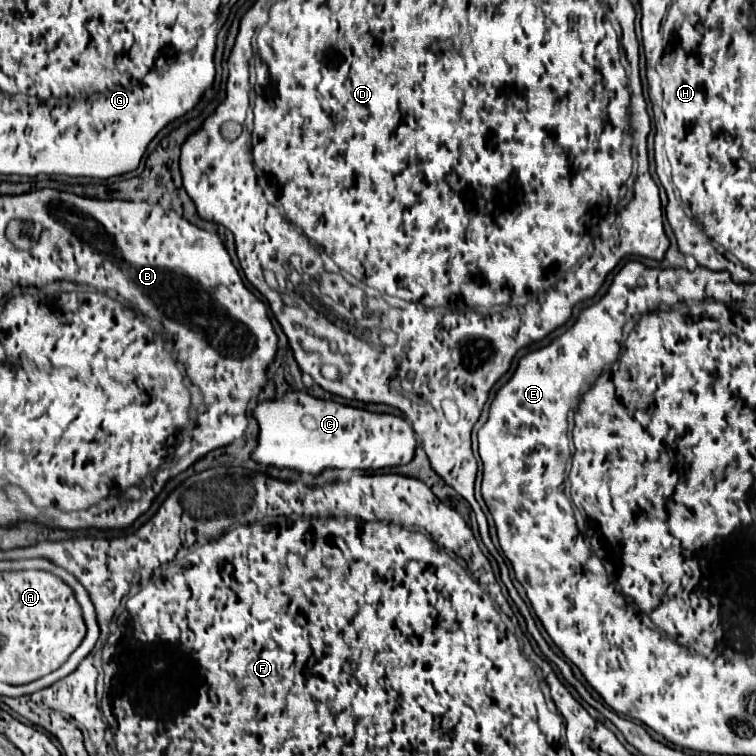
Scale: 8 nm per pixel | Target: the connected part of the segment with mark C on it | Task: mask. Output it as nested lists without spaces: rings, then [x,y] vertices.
[[[288,392],[258,402],[252,410],[258,422],[256,450],[250,460],[276,470],[320,476],[326,470],[380,470],[408,464],[416,438],[412,426],[394,414],[370,414],[354,406],[314,398],[308,392]]]

